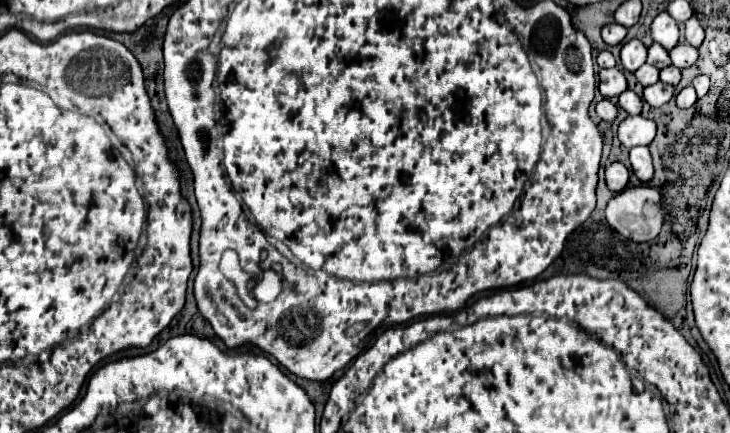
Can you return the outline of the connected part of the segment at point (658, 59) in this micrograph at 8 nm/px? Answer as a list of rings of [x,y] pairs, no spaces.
[[[652,44],[650,48],[648,48],[648,64],[652,64],[652,66],[656,66],[656,68],[666,68],[666,66],[670,66],[672,62],[670,62],[670,56],[668,56],[668,52],[660,46],[660,44]]]

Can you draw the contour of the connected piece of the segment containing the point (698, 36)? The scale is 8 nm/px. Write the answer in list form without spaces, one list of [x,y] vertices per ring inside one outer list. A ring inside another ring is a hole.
[[[692,16],[688,22],[686,22],[686,42],[692,44],[694,48],[698,48],[704,40],[704,28],[700,26],[698,18]]]

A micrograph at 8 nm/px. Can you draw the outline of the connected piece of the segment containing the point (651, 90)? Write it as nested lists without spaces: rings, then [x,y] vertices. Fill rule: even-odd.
[[[656,82],[656,84],[644,88],[644,100],[654,108],[668,104],[672,96],[674,96],[674,86],[664,84],[664,82]]]

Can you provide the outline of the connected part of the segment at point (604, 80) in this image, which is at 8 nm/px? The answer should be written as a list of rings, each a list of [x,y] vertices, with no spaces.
[[[618,68],[600,70],[598,78],[600,78],[598,90],[600,90],[600,94],[602,94],[604,98],[616,98],[616,96],[620,96],[620,94],[628,88],[626,76],[624,76]]]

